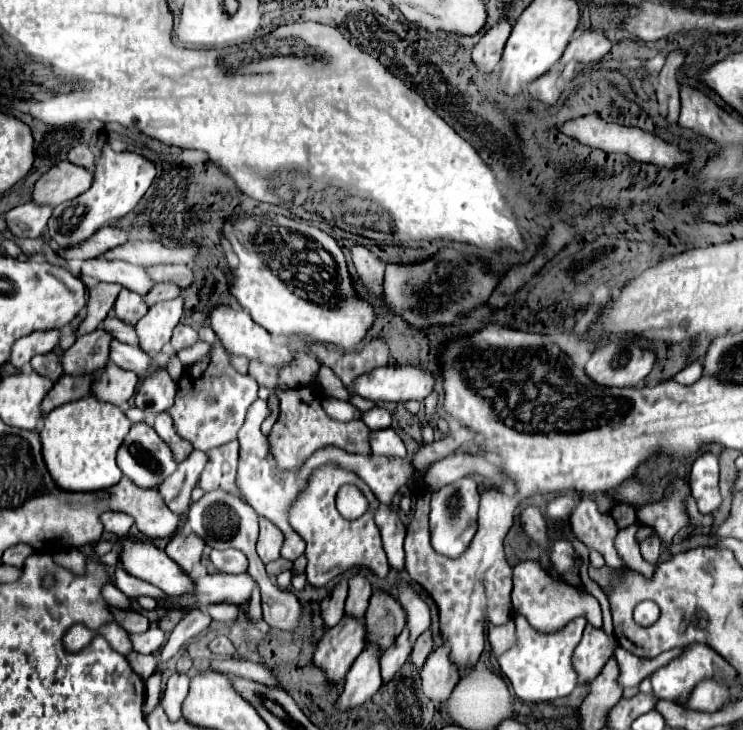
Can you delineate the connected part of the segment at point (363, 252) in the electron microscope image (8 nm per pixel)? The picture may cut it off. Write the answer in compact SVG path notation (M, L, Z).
M353 245L351 249L351 259L353 265L363 281L363 285L375 295L383 297L383 271L385 271L385 261L381 261L371 249L363 245Z

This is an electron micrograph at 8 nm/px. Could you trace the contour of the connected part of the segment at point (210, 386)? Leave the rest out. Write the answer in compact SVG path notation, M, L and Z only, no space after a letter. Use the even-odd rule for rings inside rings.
M215 341L209 353L183 369L181 379L177 381L175 403L167 409L173 419L173 427L179 437L187 439L195 449L209 451L213 447L225 445L237 437L249 405L257 399L257 383L251 375L241 375L229 363L229 351L223 343Z

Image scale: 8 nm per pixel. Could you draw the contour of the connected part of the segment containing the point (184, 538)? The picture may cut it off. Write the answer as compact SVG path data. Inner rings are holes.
M179 533L179 535L173 535L169 545L165 547L165 553L179 565L183 567L183 571L191 573L193 565L201 561L201 553L203 553L203 539L197 537L195 533Z

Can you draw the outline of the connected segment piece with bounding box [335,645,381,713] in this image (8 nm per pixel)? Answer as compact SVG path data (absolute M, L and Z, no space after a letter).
M369 645L351 665L343 695L339 697L339 703L335 703L335 711L351 711L355 707L361 707L367 699L371 699L379 687L381 687L381 673L379 673L379 657L381 649L377 645Z

